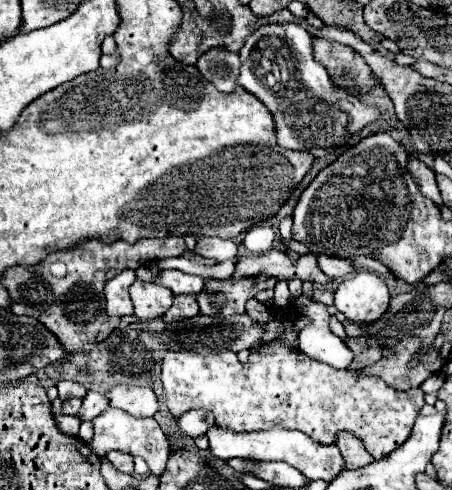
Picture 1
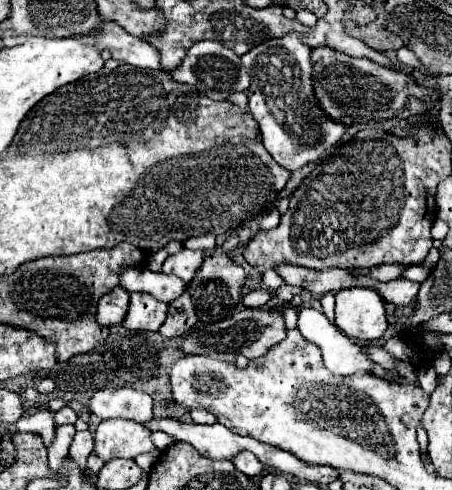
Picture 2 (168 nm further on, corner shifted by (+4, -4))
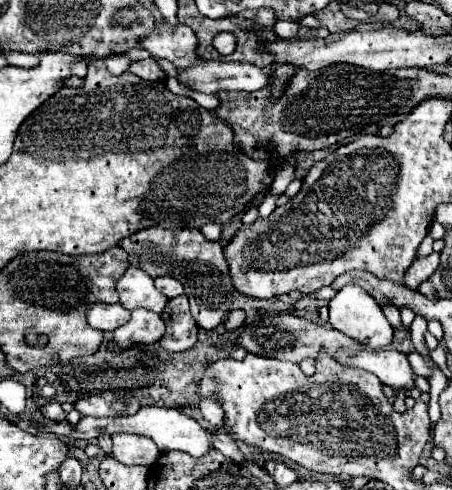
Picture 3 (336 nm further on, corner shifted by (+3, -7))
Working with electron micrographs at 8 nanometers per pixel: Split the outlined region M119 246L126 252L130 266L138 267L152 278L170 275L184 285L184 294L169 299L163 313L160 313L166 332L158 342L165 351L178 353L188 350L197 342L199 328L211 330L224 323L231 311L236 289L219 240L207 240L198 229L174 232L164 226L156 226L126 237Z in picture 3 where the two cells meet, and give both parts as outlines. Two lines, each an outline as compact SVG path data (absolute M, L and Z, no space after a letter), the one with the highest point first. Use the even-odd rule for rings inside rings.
M164 226L142 229L121 240L119 246L126 252L130 266L138 267L146 275L156 278L170 275L184 285L190 312L198 327L215 329L224 323L231 311L234 285L224 247L219 240L209 241L198 229L169 231Z
M186 294L169 299L160 315L166 326L165 335L158 341L161 348L178 353L194 347L200 327L191 315Z

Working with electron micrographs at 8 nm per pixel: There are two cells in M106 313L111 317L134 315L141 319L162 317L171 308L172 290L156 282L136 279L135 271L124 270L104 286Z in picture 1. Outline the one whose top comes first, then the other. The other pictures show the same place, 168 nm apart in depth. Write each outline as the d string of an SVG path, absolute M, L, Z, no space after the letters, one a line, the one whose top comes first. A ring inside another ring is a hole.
M124 270L112 277L104 286L106 313L111 317L132 315L134 308L129 296L130 285L135 281L135 271Z
M135 279L129 288L134 308L133 315L141 319L162 317L171 308L174 295L172 290L164 285Z

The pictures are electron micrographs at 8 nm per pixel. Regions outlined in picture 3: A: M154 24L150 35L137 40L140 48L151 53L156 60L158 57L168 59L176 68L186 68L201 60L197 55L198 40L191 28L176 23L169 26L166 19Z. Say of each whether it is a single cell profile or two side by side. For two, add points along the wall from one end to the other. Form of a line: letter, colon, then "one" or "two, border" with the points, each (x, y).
A: one

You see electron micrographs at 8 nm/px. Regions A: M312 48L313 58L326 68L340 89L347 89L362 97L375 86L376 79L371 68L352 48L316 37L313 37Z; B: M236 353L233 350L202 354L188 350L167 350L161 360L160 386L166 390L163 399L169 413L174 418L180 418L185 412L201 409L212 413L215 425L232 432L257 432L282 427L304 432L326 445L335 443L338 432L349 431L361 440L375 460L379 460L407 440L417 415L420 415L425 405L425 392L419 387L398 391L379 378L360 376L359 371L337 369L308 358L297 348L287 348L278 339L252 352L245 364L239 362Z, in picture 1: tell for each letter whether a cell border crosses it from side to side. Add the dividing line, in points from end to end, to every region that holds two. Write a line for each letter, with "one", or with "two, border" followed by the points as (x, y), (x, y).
A: one
B: one

